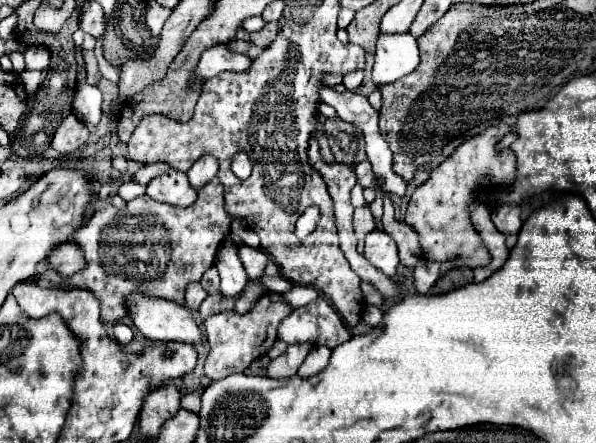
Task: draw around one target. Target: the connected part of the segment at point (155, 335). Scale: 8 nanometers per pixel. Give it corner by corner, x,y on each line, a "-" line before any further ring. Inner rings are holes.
146,296
130,298
130,318
150,340
176,340
184,344
204,344
204,334
186,306

